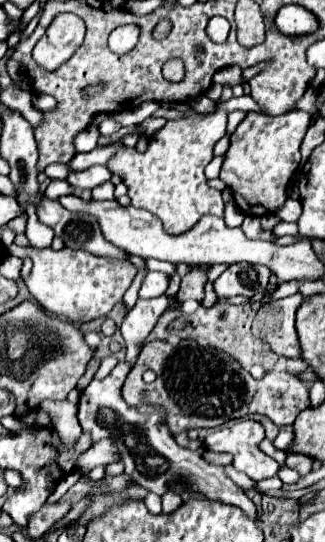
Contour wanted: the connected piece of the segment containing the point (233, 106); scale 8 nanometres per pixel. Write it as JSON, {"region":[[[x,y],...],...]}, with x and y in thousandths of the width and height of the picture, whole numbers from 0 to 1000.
{"region":[[[742,177],[742,181],[711,181],[705,188],[680,188],[668,192],[662,203],[692,203],[692,207],[717,207],[717,203],[785,203],[785,207],[803,207],[803,199],[778,188],[772,177]]]}

